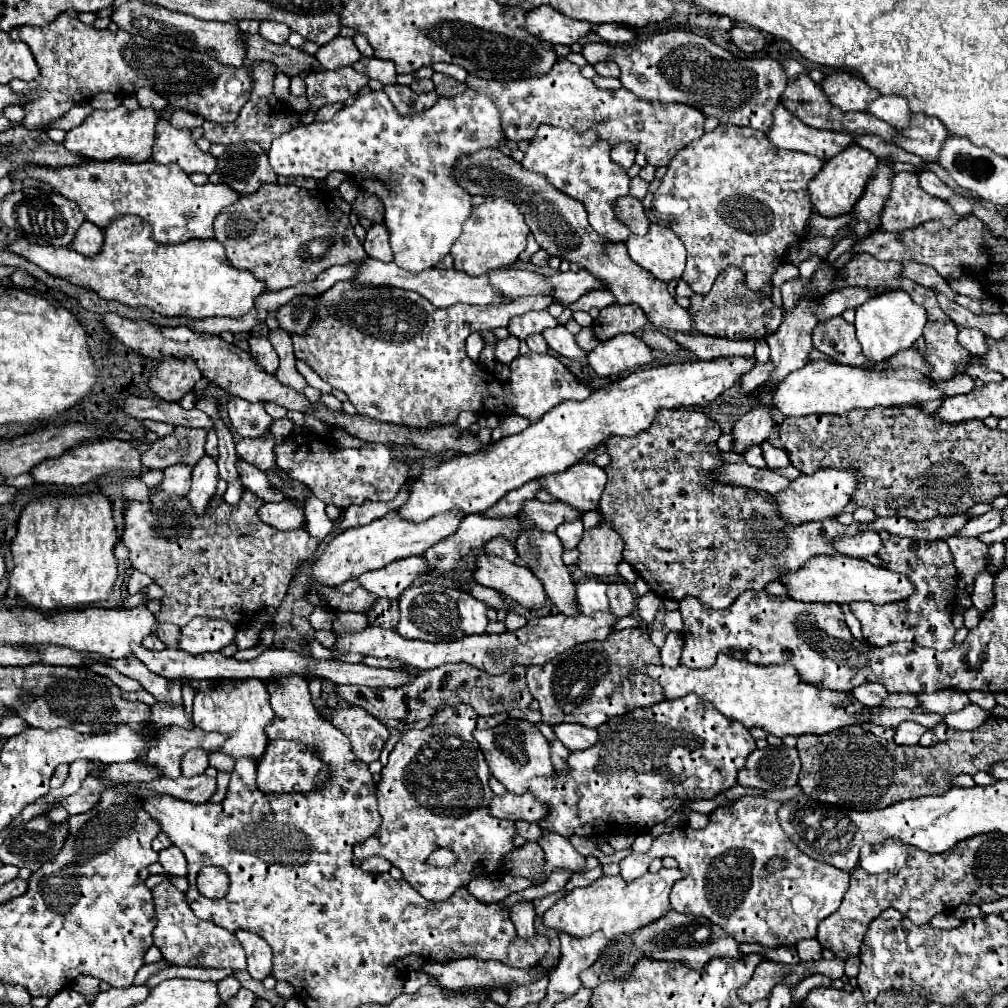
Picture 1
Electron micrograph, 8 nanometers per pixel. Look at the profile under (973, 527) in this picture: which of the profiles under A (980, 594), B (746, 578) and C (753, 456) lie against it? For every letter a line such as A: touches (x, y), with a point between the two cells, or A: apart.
A: apart
B: touches (963, 526)
C: apart

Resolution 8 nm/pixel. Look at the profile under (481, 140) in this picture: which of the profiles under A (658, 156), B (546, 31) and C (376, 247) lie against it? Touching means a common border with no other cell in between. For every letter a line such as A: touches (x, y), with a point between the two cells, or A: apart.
A: touches (495, 105)
B: apart
C: touches (388, 239)

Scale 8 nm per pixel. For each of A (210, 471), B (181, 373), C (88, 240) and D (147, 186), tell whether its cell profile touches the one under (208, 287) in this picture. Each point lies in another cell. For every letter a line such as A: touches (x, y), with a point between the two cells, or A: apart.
A: apart
B: apart
C: touches (92, 255)
D: touches (152, 231)

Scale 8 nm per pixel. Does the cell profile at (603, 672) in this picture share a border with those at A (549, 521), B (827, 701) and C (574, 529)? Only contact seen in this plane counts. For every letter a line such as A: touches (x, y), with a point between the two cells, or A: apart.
A: apart
B: touches (650, 676)
C: apart

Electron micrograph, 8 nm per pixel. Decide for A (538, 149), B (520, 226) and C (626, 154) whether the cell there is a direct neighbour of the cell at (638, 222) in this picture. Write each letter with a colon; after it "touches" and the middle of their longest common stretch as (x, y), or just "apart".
A: touches (618, 216)
B: apart
C: apart

